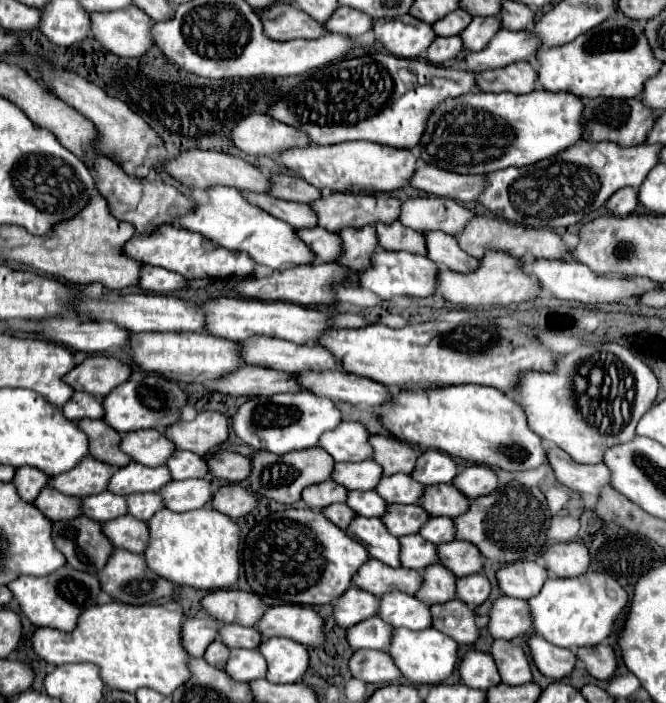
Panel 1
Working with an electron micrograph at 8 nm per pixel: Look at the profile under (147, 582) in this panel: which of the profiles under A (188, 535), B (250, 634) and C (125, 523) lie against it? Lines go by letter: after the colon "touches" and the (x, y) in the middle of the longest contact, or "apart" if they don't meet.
A: touches (156, 572)
B: apart
C: touches (129, 550)

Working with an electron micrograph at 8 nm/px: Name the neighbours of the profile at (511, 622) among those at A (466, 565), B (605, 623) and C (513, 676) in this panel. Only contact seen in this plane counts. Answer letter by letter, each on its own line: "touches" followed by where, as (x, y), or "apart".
A: apart
B: touches (531, 616)
C: touches (508, 640)

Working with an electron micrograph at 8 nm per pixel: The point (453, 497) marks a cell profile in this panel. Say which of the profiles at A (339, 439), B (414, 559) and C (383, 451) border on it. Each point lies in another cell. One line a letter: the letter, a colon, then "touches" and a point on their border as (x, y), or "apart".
A: apart
B: apart
C: apart

